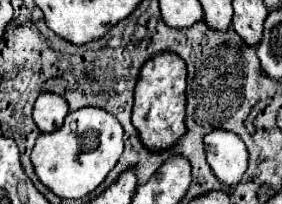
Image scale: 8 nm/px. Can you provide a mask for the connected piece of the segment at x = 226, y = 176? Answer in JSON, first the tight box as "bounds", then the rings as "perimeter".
{"bounds":[204,129,248,185],"perimeter":[[[214,129],[204,137],[204,145],[214,175],[226,185],[236,185],[248,163],[244,141],[232,131]]]}

